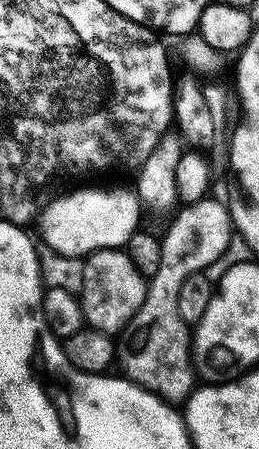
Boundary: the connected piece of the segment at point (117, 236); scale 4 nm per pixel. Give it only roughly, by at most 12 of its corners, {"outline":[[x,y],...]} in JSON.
{"outline":[[82,189],[45,206],[43,244],[87,258],[127,246],[142,204]]}

